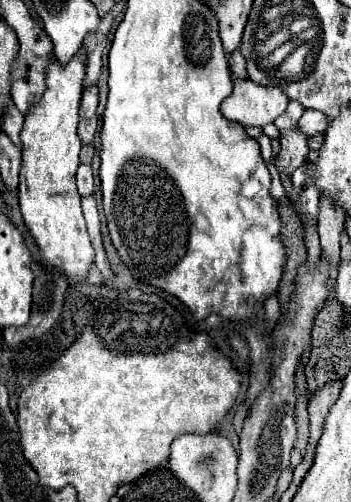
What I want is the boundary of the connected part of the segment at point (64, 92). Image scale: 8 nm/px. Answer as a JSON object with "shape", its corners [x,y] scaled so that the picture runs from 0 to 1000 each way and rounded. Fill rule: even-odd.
{"shape":[[[231,96],[208,120],[174,127],[151,116],[128,143],[128,183],[111,207],[88,215],[71,231],[60,259],[66,327],[54,343],[54,406],[66,438],[94,466],[128,534],[162,534],[191,550],[197,566],[225,566],[271,514],[271,498],[254,482],[242,434],[231,422],[231,390],[214,375],[214,343],[225,331],[231,279],[219,271],[225,243],[225,203],[236,187],[248,104]]]}

